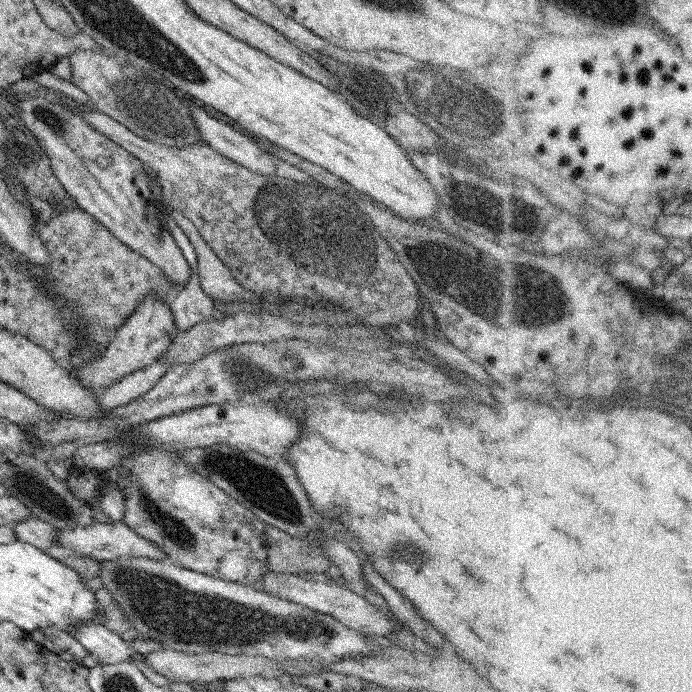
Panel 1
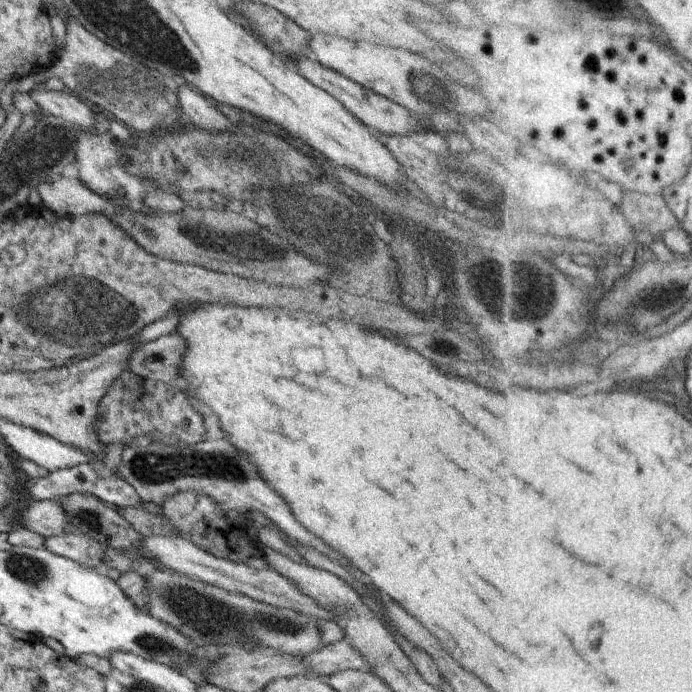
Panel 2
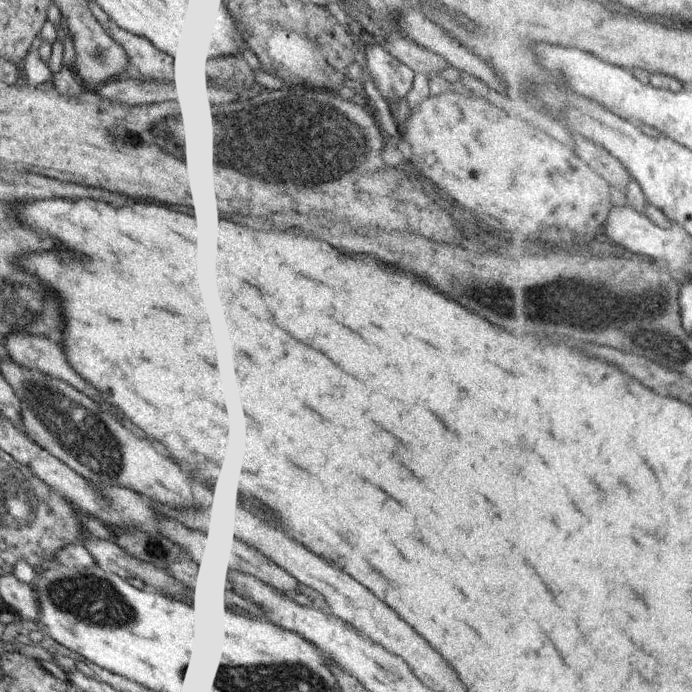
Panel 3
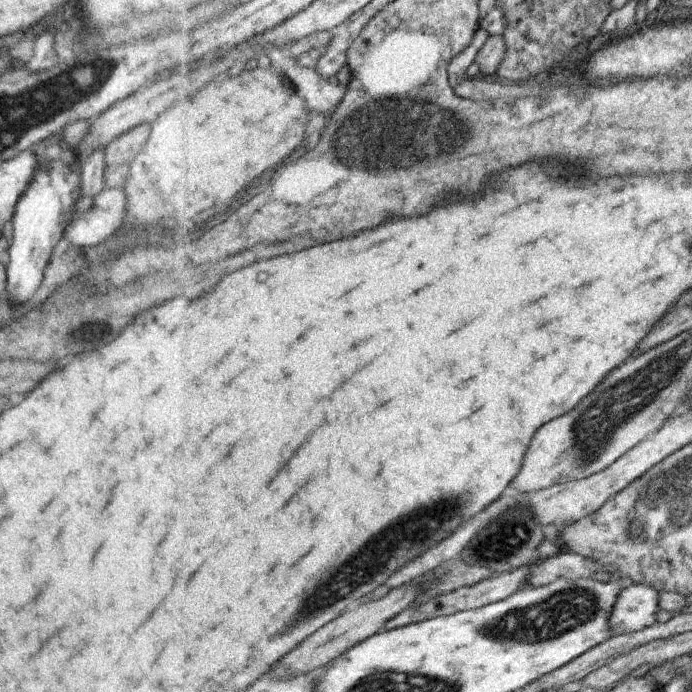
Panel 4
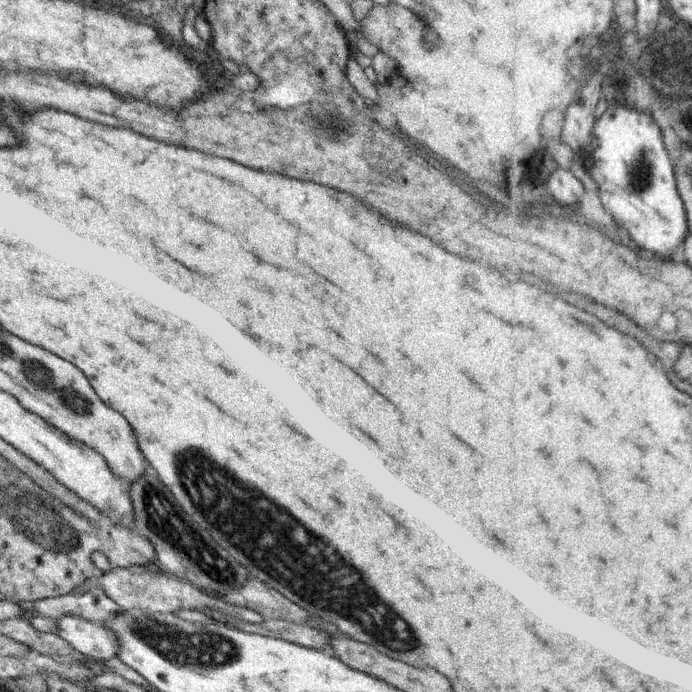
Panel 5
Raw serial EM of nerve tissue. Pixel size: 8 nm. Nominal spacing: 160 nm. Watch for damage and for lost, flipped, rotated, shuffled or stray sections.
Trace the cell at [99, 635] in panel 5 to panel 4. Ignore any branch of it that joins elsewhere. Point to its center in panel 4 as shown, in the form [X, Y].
[637, 607]

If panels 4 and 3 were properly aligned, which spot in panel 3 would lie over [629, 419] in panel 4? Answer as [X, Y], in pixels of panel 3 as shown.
[46, 419]

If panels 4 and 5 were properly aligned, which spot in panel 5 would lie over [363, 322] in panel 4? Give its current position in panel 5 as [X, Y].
[334, 313]

